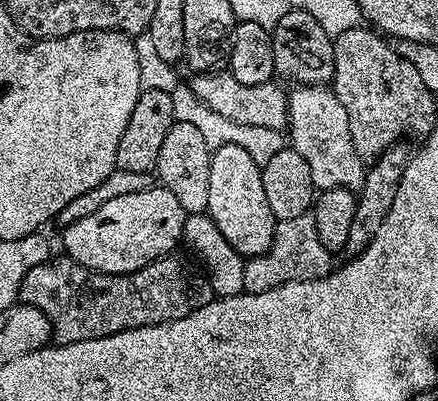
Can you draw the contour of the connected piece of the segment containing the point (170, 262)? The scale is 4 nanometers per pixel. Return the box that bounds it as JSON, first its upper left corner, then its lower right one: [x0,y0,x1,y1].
[20,257,215,344]

